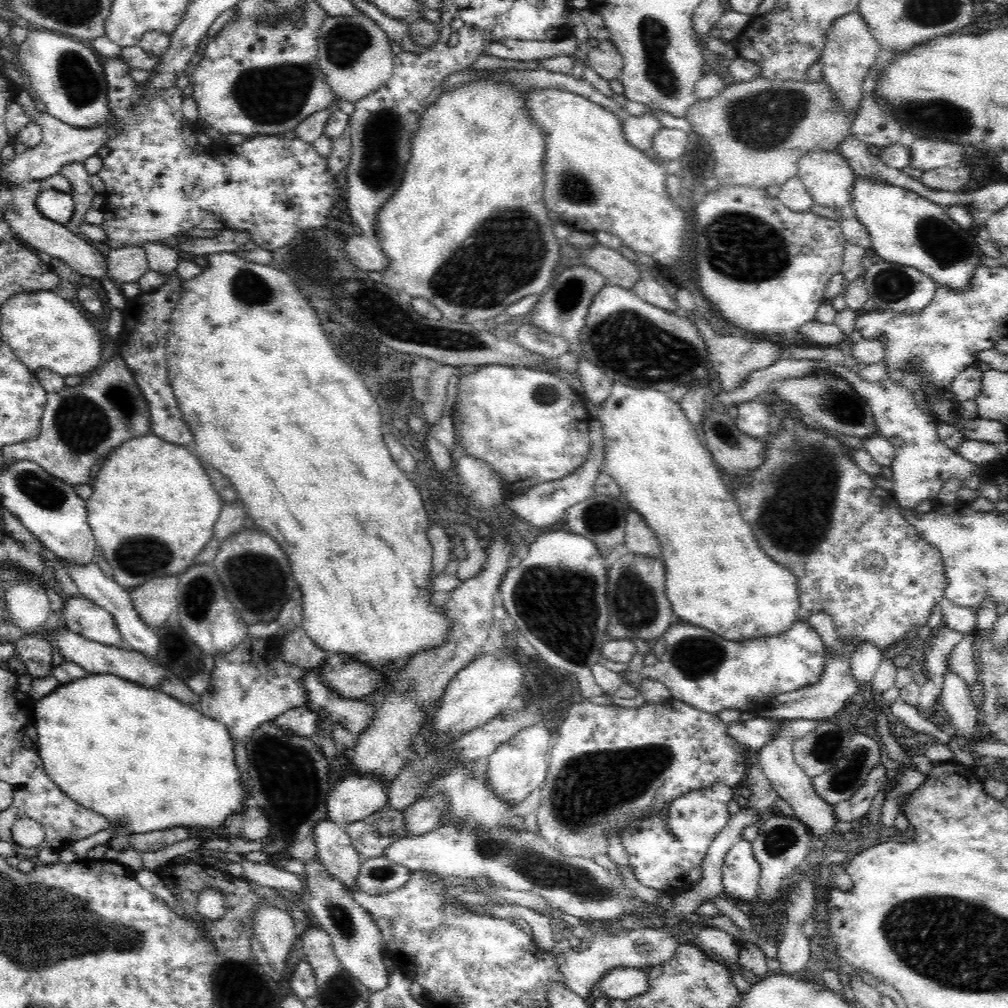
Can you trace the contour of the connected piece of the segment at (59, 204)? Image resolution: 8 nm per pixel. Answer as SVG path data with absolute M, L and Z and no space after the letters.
M43 190L36 198L36 205L44 217L62 225L67 226L74 216L74 199L61 190Z

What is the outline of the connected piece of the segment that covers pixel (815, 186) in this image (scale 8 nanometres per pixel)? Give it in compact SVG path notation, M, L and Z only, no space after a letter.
M812 150L799 162L797 176L802 180L806 190L812 195L815 204L840 210L843 216L851 212L852 186L854 186L855 173L844 156L838 151Z

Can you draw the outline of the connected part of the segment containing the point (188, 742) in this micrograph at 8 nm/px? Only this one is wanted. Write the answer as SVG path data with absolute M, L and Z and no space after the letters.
M89 673L85 677L71 680L61 684L55 691L43 696L40 700L30 703L32 709L32 725L35 726L38 746L38 756L43 763L44 772L48 778L55 782L72 800L82 806L100 813L112 821L115 836L140 834L150 831L161 831L172 826L188 826L192 830L204 830L224 826L224 820L232 812L240 810L244 802L244 786L240 782L240 771L236 767L236 754L234 754L234 741L229 730L223 722L202 715L168 694L138 686L131 680L108 673Z

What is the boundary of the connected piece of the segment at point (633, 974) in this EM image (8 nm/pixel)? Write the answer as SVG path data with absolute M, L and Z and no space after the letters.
M612 968L599 980L596 991L607 998L630 1000L644 994L650 985L650 977L643 968Z

